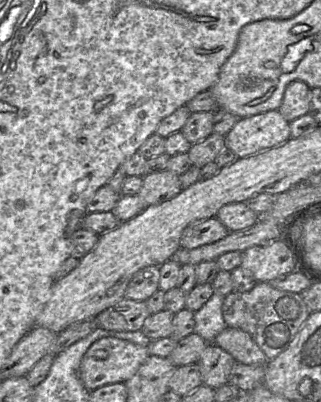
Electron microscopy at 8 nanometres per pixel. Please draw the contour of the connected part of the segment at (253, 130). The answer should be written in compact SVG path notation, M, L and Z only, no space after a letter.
M278 110L241 118L225 136L226 147L244 158L291 138L290 122Z

